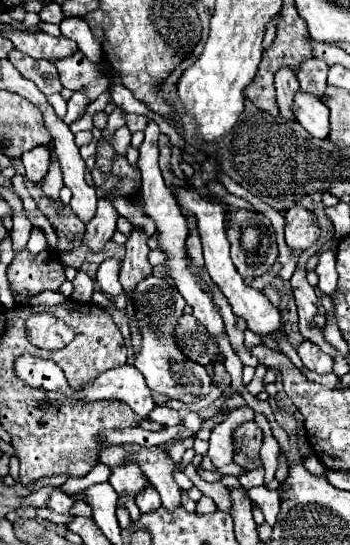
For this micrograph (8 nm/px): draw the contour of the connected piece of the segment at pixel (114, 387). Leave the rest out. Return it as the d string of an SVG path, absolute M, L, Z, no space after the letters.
M131 364L107 370L99 374L99 378L93 384L85 384L81 392L69 388L63 370L55 374L53 378L53 390L55 392L67 392L69 397L84 400L121 400L133 408L135 414L147 416L155 408L155 400L151 398L151 390L145 384L143 374Z

